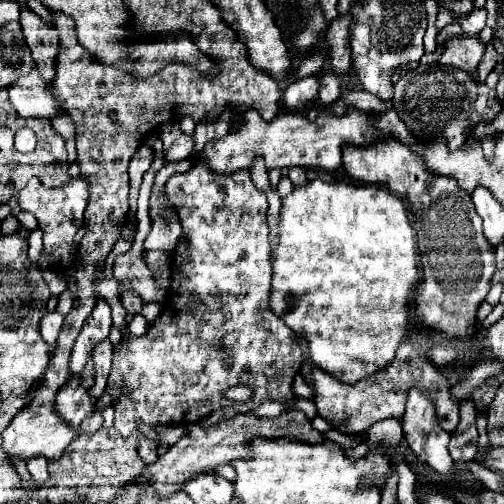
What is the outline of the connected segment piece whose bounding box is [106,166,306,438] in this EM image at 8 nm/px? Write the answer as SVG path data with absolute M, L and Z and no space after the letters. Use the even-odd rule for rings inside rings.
M192 166L186 174L174 174L168 180L166 194L178 210L182 227L180 242L174 250L172 274L176 286L170 290L172 306L164 306L162 316L150 324L144 336L132 336L114 348L114 362L106 388L108 394L118 398L114 404L114 428L124 438L132 434L136 418L142 418L150 426L196 422L208 412L208 400L212 410L222 400L224 390L236 384L246 384L254 390L254 404L264 400L286 402L288 396L294 402L292 376L306 362L294 332L270 310L271 246L264 214L268 202L252 182L250 171L236 170L236 174L220 178L220 174L212 174L212 170ZM122 390L128 390L128 396L124 396Z

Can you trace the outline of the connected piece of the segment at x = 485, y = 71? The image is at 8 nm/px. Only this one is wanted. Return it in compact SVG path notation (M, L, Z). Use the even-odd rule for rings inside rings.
M488 44L488 46L486 46L484 56L482 56L480 64L478 64L478 72L476 72L476 80L478 80L478 82L484 82L484 80L486 80L486 76L494 70L494 66L496 66L496 62L498 62L496 58L498 58L498 54L496 54L494 46L492 46L492 44Z

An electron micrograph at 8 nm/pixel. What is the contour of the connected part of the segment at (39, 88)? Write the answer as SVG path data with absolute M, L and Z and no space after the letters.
M34 68L26 78L10 86L10 102L22 118L54 118L64 112L60 102L52 98L52 84L40 78Z

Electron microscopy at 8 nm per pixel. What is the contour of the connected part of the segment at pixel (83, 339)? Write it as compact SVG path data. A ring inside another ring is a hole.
M102 298L98 300L98 304L94 306L94 310L90 312L90 316L84 322L82 332L76 338L76 344L72 348L72 358L70 358L70 368L72 372L80 372L84 368L84 364L88 362L94 346L98 342L102 342L104 338L108 338L110 334L110 326L112 326L112 318L110 318L110 306L108 302Z

